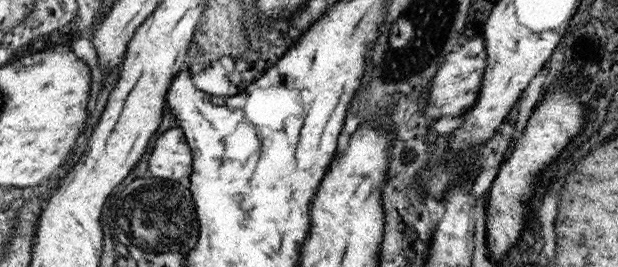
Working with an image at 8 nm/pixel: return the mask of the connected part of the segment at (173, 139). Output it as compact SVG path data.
M181 128L168 129L155 141L147 159L148 175L173 181L185 181L193 174L191 144Z

